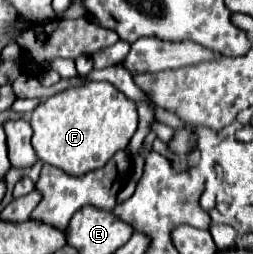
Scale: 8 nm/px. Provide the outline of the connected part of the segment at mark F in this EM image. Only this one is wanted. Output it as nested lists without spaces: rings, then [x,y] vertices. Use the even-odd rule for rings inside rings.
[[[87,82],[85,86],[69,88],[47,98],[33,110],[33,148],[39,160],[71,176],[81,176],[105,166],[117,150],[123,150],[135,134],[137,124],[139,116],[135,102],[125,98],[125,94],[109,82]]]

